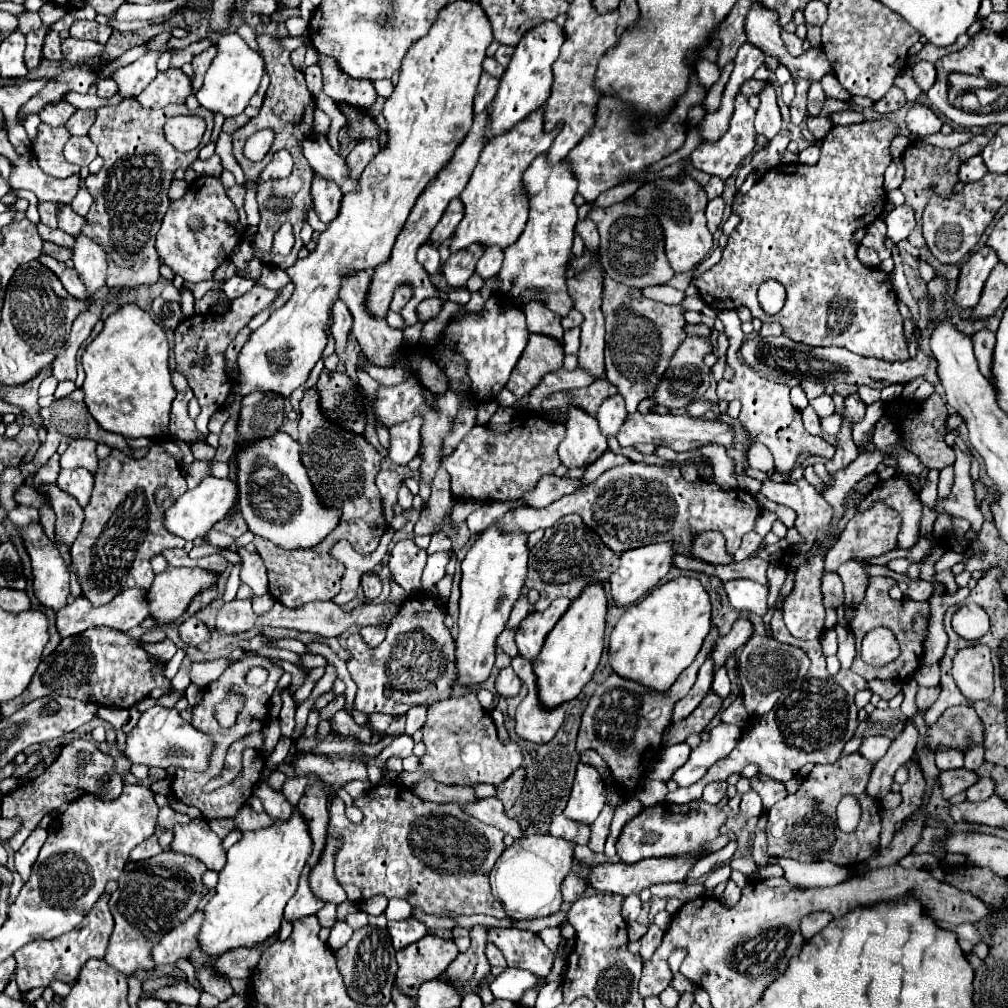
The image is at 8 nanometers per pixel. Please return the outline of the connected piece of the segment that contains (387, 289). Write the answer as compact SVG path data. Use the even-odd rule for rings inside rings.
M485 110L483 114L479 114L471 126L471 132L465 136L465 140L459 144L459 148L455 150L455 156L451 158L451 162L439 172L439 176L427 186L427 190L423 190L423 194L419 196L417 204L413 206L393 250L391 250L391 258L387 262L383 262L383 266L377 266L375 268L375 274L371 276L371 290L367 292L367 302L363 306L367 306L367 310L371 310L371 314L377 314L377 318L385 318L387 316L387 310L389 310L389 302L393 298L393 292L395 288L401 284L407 283L412 289L413 296L411 300L401 310L400 315L404 320L404 326L401 330L415 324L418 321L416 309L418 304L427 298L436 297L438 290L429 282L429 276L425 272L425 268L417 262L415 258L415 252L421 244L425 244L429 240L429 234L431 230L435 228L435 224L439 222L439 218L443 216L447 204L457 198L463 188L467 186L469 182L469 176L477 164L477 158L485 146L485 140L483 136L487 134L487 122L489 122L489 110Z

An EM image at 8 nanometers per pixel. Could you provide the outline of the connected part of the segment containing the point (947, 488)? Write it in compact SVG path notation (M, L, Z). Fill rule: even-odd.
M953 466L945 468L945 475L939 476L938 497L946 498L951 491L954 482Z

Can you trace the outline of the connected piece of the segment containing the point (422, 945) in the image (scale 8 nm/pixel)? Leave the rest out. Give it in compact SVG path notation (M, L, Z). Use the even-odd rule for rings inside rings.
M427 934L419 942L405 946L397 952L397 978L395 986L409 998L417 998L419 986L429 980L437 978L447 970L447 966L457 956L457 946L453 940L437 938Z

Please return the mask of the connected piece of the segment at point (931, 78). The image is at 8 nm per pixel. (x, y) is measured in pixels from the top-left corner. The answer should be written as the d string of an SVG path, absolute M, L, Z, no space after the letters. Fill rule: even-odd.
M923 60L923 62L915 64L911 70L913 70L913 78L919 84L919 88L923 92L927 92L933 86L933 82L935 82L935 66L931 62Z

